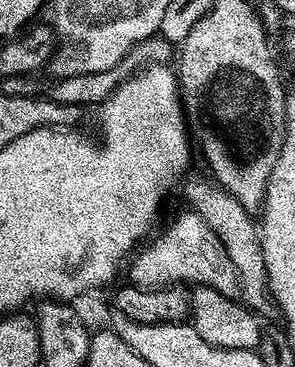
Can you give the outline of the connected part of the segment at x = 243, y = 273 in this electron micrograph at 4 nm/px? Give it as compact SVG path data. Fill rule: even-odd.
M188 179L182 185L183 192L192 209L198 212L201 219L209 222L209 226L221 238L233 266L237 270L237 278L241 289L242 299L246 307L256 313L263 314L269 304L269 289L267 287L267 270L265 268L265 250L263 249L263 237L258 223L253 221L252 213L247 212L237 198L229 195L225 189L218 184L207 180ZM187 184L187 185L186 185ZM244 296L244 297L243 297ZM247 299L247 300L246 300Z

